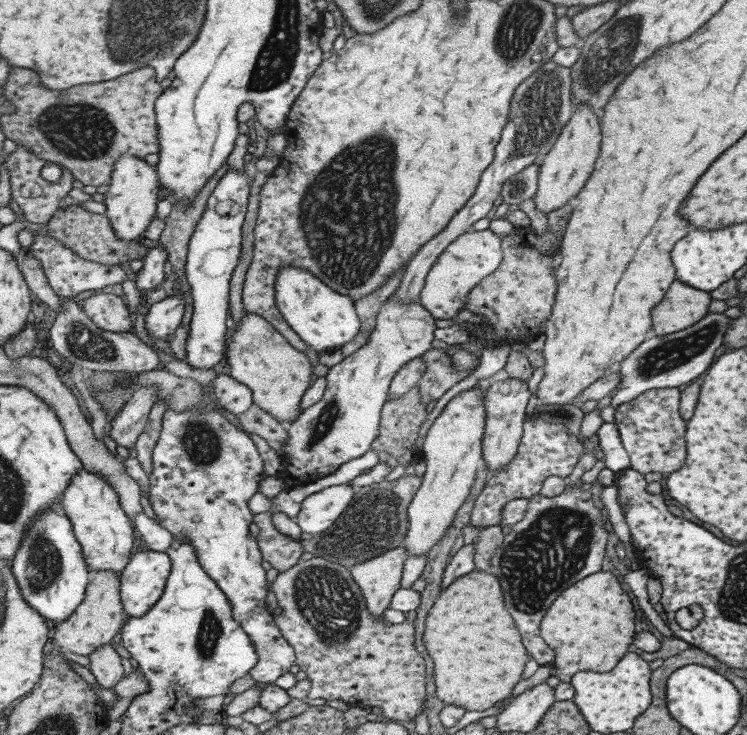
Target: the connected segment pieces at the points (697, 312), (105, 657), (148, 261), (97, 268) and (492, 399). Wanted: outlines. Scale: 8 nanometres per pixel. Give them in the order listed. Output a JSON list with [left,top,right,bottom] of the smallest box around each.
[[651,280,711,336],[90,644,124,689],[135,246,168,296],[28,232,128,299],[482,379,532,474]]

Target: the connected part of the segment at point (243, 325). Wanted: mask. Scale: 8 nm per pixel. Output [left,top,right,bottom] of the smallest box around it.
[226,313,314,426]

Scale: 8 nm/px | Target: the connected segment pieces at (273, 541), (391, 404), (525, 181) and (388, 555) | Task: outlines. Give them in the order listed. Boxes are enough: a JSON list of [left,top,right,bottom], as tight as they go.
[[253,511,305,573],[371,386,427,465],[500,163,539,204],[350,547,408,619]]

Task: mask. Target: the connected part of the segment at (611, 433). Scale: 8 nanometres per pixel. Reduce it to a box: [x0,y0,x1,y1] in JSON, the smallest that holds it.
[595,422,630,472]

